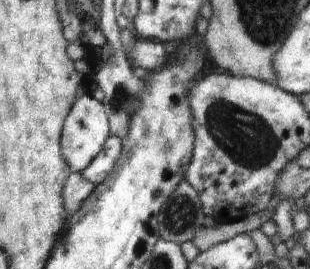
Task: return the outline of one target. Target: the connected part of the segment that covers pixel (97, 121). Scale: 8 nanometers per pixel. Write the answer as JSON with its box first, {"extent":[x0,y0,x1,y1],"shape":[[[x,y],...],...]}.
{"extent":[60,94,110,173],"shape":[[[98,94],[78,95],[73,101],[71,110],[64,118],[60,138],[61,154],[69,170],[81,173],[83,169],[102,151],[106,138],[110,135],[109,119],[106,108]]]}

